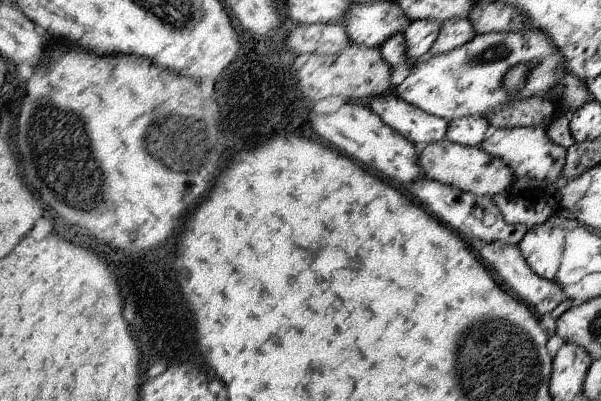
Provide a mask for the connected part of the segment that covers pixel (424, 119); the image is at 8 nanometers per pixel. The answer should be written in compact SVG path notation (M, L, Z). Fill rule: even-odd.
M380 95L367 104L390 128L400 132L418 148L443 141L449 132L449 121L421 111L399 96Z

